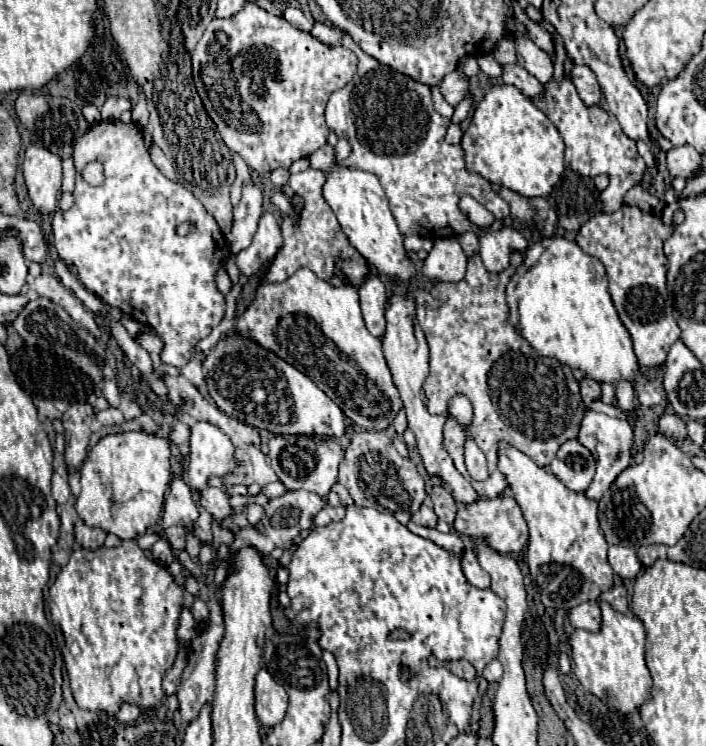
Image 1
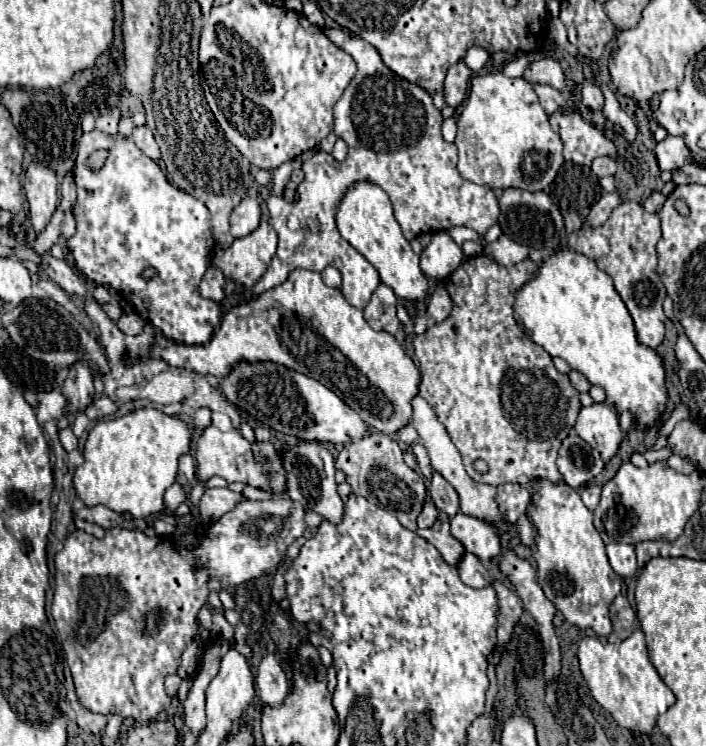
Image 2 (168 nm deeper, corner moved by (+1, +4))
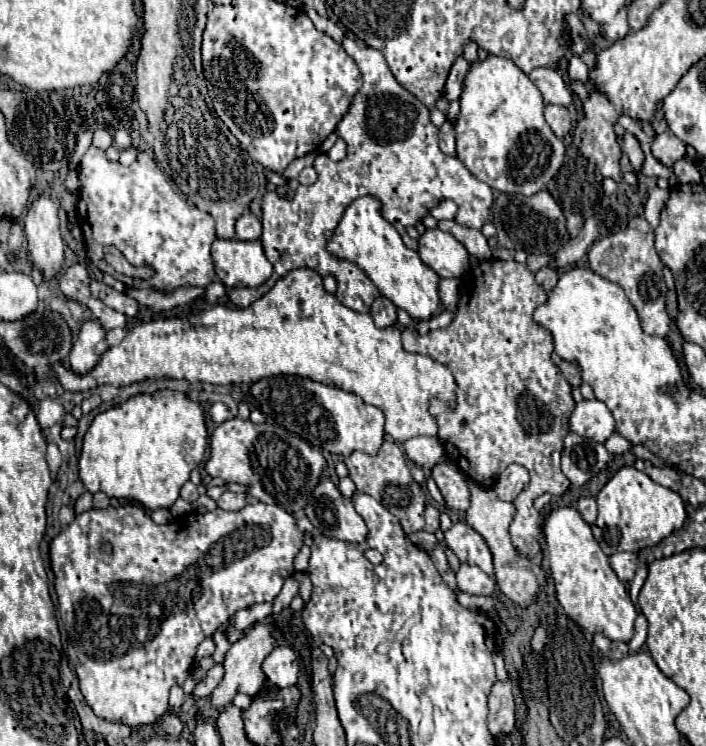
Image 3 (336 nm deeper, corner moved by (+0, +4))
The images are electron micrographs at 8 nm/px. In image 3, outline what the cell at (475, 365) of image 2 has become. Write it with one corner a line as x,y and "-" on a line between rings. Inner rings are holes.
479,261
461,277
461,301
453,323
447,329
435,329
427,335
415,335
411,329
403,331
403,349
409,353
427,355
443,365
447,365
457,379
457,407
449,411
441,401
433,401
431,413
439,423
439,439
449,455
449,461
457,465
471,481
481,487
491,487
493,481
511,463
521,463
529,475
531,483
515,499
515,519
509,525
511,543
521,555
537,555
539,527
543,523
533,501
543,495
563,495
569,487
569,479
559,469
559,457
563,451
563,437
569,433
569,415
575,407
571,397
571,385
561,375
559,367
551,361
553,337
547,329
541,329
533,321
533,309
547,301
547,293
535,283
535,275
517,261

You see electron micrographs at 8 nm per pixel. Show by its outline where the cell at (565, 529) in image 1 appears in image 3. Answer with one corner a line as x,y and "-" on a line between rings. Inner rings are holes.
575,507
551,511
545,519
545,539
549,551
551,575
555,579
557,599
565,613
589,633
603,633
611,641
631,641
635,633
637,609
627,593
625,583
613,573
607,555
593,539
591,527
583,521

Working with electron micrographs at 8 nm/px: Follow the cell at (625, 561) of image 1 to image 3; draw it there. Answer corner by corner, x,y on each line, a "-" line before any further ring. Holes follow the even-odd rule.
615,553
609,557
609,561
611,561
615,575
621,581
629,583
633,579
635,569
637,569
637,553

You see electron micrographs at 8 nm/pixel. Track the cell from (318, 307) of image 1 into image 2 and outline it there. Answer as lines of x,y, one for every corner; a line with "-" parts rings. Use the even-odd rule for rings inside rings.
294,269
288,279
264,291
252,299
246,307
234,307
228,311
220,323
218,333
212,335
204,345
182,345
172,343
170,347
152,347
152,355
164,359
172,367
192,369
196,373
216,375
218,379
228,375
230,367
238,361
274,361
284,367
290,367
298,373
304,373
324,387
332,389
350,409
354,409
360,419
374,431
396,433
400,427
410,423
412,405
410,399
418,393
420,373
412,359
404,353
402,345
386,331
374,331
362,317
362,311
352,307
340,289
328,287
320,273
308,269

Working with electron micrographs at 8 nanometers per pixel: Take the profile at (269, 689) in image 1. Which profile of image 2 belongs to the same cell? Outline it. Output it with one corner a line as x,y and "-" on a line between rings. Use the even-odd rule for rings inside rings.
268,653
256,671
256,693
260,701
268,707
280,707
288,695
288,679
286,673
282,671
278,659

